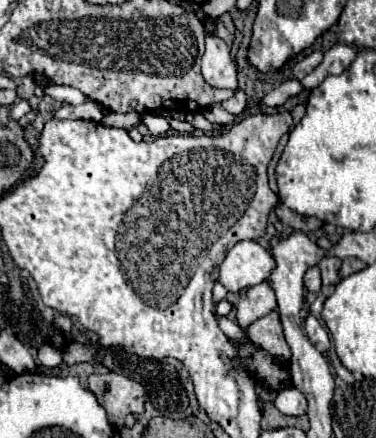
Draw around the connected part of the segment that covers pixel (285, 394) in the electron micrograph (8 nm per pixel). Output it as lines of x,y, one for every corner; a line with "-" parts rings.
288,386
288,388
284,388
284,390
278,392
274,406
282,414
288,414
288,416
306,414
306,398
300,394
300,390
296,390
292,386

